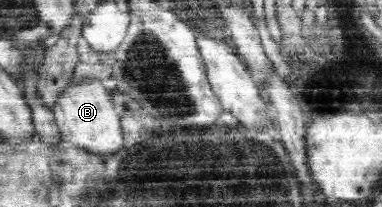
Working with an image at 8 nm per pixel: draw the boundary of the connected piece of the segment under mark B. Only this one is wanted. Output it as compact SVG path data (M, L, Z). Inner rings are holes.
M85 79L82 80L82 84L70 83L51 109L62 141L94 154L112 154L122 150L125 140L120 114L114 109L112 96L105 84L99 79Z

